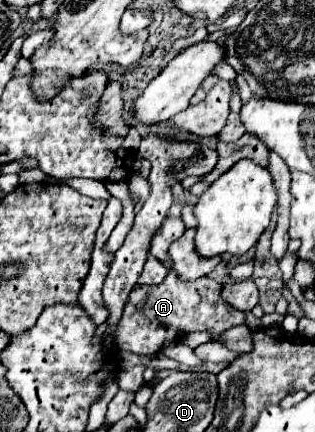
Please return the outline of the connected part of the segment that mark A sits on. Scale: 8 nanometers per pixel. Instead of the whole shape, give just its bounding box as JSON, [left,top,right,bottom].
[117,274,245,354]

